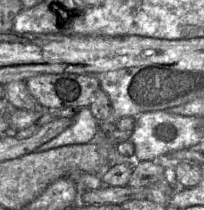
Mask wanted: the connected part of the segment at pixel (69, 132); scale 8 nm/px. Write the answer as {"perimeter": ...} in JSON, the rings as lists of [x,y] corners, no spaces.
{"perimeter":[[[87,108],[79,109],[73,124],[67,127],[59,135],[41,145],[38,151],[46,151],[58,147],[92,142],[97,133],[97,120]]]}

